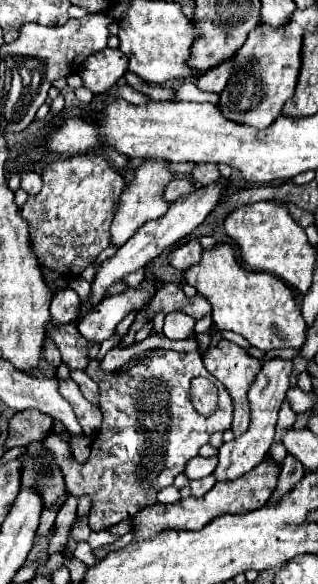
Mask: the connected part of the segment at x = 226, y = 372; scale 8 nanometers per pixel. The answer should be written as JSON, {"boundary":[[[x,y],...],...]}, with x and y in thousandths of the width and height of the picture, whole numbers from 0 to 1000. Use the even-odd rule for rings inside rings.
{"boundary":[[[695,580],[676,594],[657,594],[645,604],[638,604],[638,622],[651,628],[657,639],[670,639],[720,670],[726,683],[733,683],[733,723],[730,740],[739,748],[748,748],[777,738],[783,729],[789,704],[783,704],[783,693],[777,693],[777,666],[789,659],[789,652],[802,652],[814,632],[827,628],[827,618],[808,615],[808,611],[789,611],[770,598],[745,594],[739,587],[714,584],[714,580]]]}

